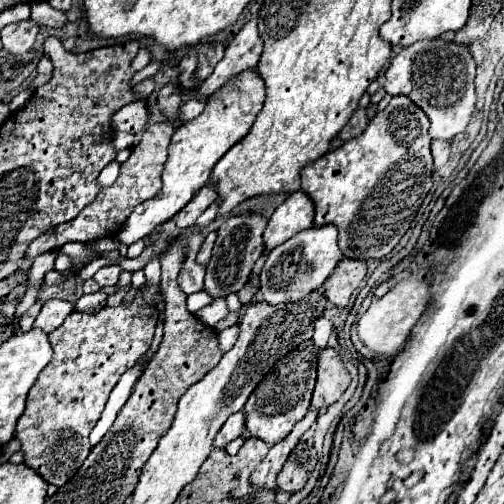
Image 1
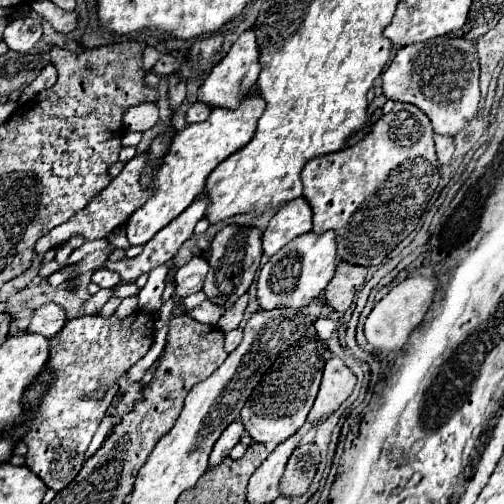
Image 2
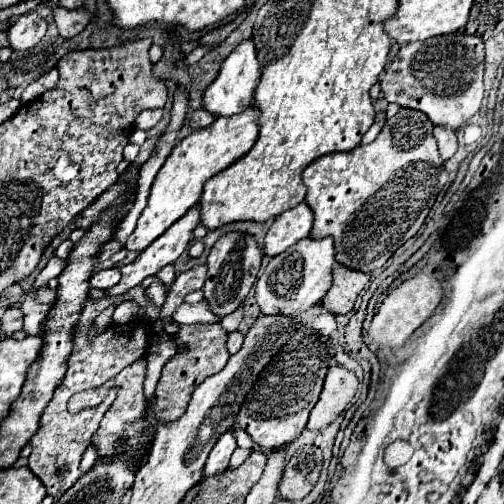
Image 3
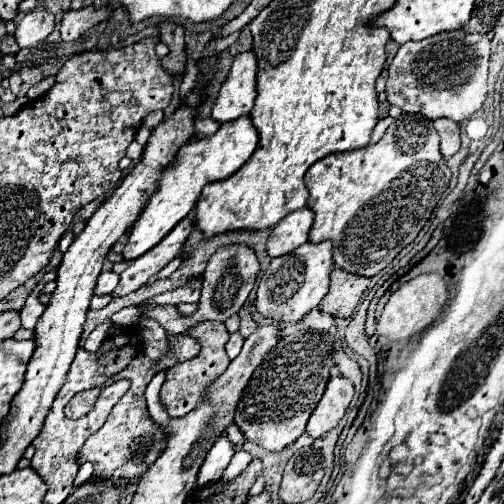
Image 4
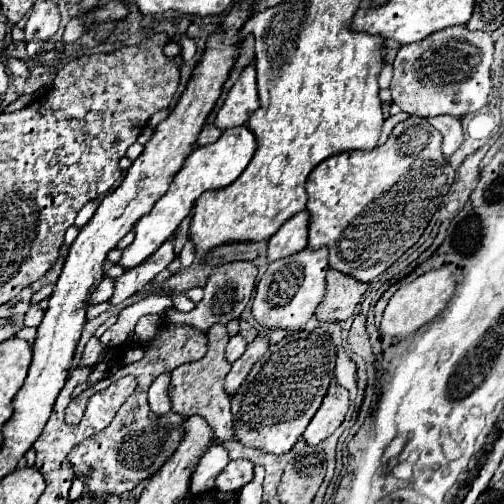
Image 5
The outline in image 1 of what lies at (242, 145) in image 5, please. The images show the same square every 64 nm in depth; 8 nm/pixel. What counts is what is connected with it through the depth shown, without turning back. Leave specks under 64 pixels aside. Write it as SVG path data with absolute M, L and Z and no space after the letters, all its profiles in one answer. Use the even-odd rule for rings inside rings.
M242 72L206 102L204 116L198 116L196 120L184 122L180 128L176 128L168 146L168 160L162 170L160 194L134 208L124 228L120 230L118 240L130 246L138 240L148 238L156 226L174 218L174 214L178 214L194 198L194 194L208 184L208 176L216 160L220 160L234 144L238 144L250 132L258 112L264 106L264 98L264 82L260 82L258 72Z

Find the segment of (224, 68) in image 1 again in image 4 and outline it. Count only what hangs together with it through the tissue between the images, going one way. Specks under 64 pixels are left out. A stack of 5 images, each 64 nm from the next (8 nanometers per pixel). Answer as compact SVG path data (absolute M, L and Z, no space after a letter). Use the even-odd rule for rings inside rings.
M244 52L236 56L230 78L222 86L218 100L212 108L212 118L218 124L234 122L252 112L256 100L256 58L254 52Z

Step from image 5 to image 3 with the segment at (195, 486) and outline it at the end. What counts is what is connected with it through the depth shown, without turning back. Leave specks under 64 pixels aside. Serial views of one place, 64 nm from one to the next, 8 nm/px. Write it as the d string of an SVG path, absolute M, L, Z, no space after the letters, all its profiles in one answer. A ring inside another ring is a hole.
M228 430L228 432L224 432L220 436L216 446L212 448L212 452L210 452L208 460L206 460L202 476L210 478L210 476L216 476L216 474L224 472L228 468L228 462L230 462L230 456L232 456L234 450L236 450L236 442L232 440L232 430Z

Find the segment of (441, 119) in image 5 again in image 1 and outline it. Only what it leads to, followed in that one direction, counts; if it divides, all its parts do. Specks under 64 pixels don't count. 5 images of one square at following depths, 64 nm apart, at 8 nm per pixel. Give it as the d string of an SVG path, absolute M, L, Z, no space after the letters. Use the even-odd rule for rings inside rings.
M434 140L432 142L432 156L434 156L434 168L440 168L450 158L450 142L448 140Z

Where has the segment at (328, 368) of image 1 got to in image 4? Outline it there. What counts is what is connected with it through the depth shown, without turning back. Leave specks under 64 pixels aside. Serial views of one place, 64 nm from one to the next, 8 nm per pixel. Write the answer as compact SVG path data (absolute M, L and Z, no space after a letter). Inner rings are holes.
M332 376L320 404L316 406L316 412L312 414L312 420L308 420L306 434L316 440L330 432L332 428L336 428L344 412L348 410L352 396L354 396L352 382L342 376Z

